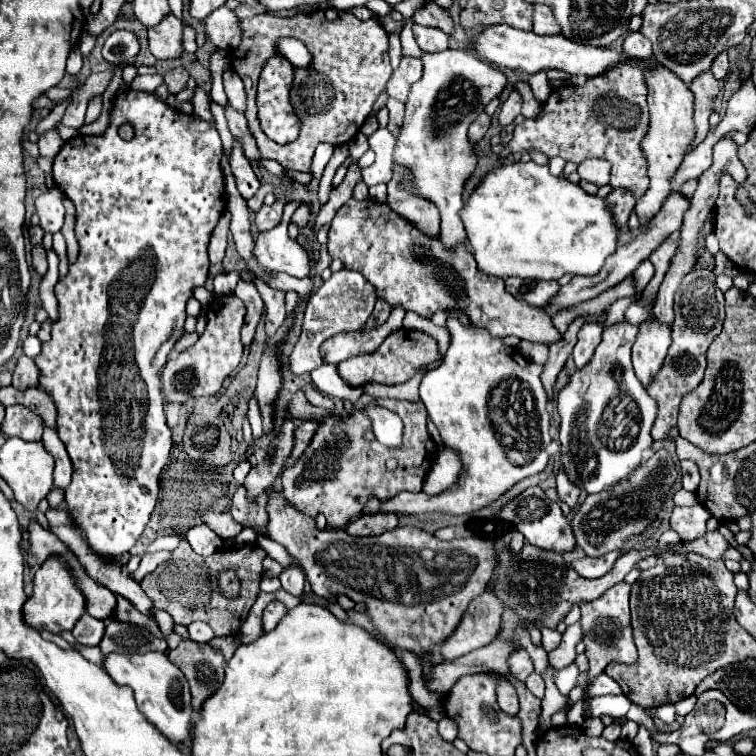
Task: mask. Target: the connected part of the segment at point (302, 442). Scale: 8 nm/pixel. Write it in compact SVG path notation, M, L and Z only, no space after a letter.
M306 420L302 422L296 432L294 432L294 448L292 448L292 454L290 454L290 462L298 460L298 456L306 450L310 438L314 436L314 430L318 428L318 422L316 420Z

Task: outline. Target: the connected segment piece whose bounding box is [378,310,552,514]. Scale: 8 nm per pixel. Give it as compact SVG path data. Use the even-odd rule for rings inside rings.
M450 310L446 314L452 342L442 364L424 374L420 384L420 400L424 402L444 444L460 452L462 474L452 488L444 490L438 496L428 496L424 492L418 494L402 492L392 498L380 500L378 512L468 514L488 506L492 500L500 498L508 488L512 488L522 478L542 472L550 460L550 454L546 450L548 444L552 442L548 434L550 428L550 414L546 410L548 394L540 382L544 366L524 358L520 350L506 346L502 338L494 338L486 330L478 330L474 326L472 328L462 326L456 320L456 312ZM494 400L504 400L504 404L506 400L512 400L514 404L514 420L518 420L518 428L512 428L514 434L512 438L508 430L502 430L500 440L498 432L494 430L490 418L490 408L494 406Z

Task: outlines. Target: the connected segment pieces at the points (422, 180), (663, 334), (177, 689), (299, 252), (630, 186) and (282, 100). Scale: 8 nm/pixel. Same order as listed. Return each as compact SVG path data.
M448 48L436 54L424 52L422 62L424 74L410 90L394 160L414 174L414 182L404 184L404 188L436 204L442 216L440 238L446 246L454 248L456 244L466 242L466 230L460 220L460 208L464 206L462 190L476 166L476 150L468 142L466 130L484 106L502 92L506 76L466 50Z
M650 318L648 322L640 324L640 332L632 348L632 362L644 386L648 386L650 378L654 378L654 374L662 366L662 358L666 356L668 346L672 342L670 332L670 326L656 322L656 318Z
M110 652L104 656L104 670L114 678L118 684L126 684L134 690L134 700L138 704L138 710L146 716L148 722L152 722L166 738L174 742L184 742L190 738L190 724L192 724L192 706L190 706L190 690L186 676L178 666L174 666L164 652L146 652L146 654L118 654Z
M298 204L284 206L284 216L280 224L268 232L260 232L254 238L252 254L256 262L272 272L286 272L296 278L306 278L310 272L310 256L302 246L288 238L290 216Z
M618 62L606 72L588 78L584 86L574 88L568 84L560 90L554 88L546 104L542 104L540 114L534 120L524 120L514 128L514 138L500 154L500 158L520 150L536 150L548 158L560 156L574 164L580 164L586 158L600 158L612 164L612 190L624 188L632 192L634 198L642 198L650 186L650 178L646 174L648 162L640 148L640 142L644 140L650 124L646 94L648 90L644 84L642 68L634 62Z
M272 58L266 62L262 74L260 74L260 84L258 84L258 120L262 122L262 130L268 134L278 144L286 144L298 138L300 122L288 102L288 92L290 92L290 82L292 82L292 64L286 58Z

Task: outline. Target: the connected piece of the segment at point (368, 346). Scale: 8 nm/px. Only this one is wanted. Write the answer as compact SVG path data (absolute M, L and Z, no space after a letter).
M392 310L388 322L384 322L374 330L336 334L334 338L328 338L322 344L322 356L326 358L328 364L340 364L342 360L352 356L372 354L374 350L378 350L378 346L384 342L388 334L402 328L402 318L404 318L404 310Z

